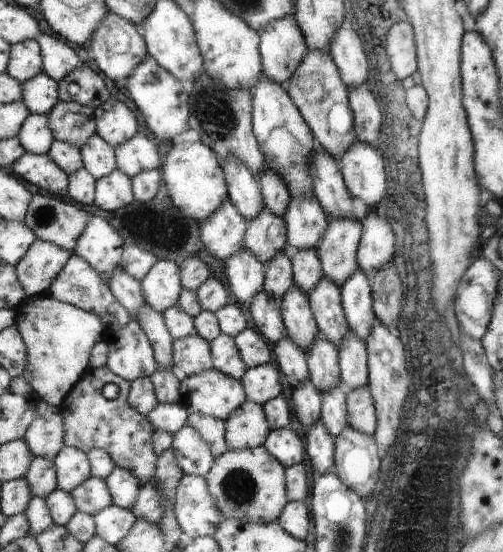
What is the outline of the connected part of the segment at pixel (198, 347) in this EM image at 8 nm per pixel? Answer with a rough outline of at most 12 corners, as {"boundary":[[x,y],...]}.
{"boundary":[[174,339],[174,365],[185,376],[214,367],[209,342]]}

